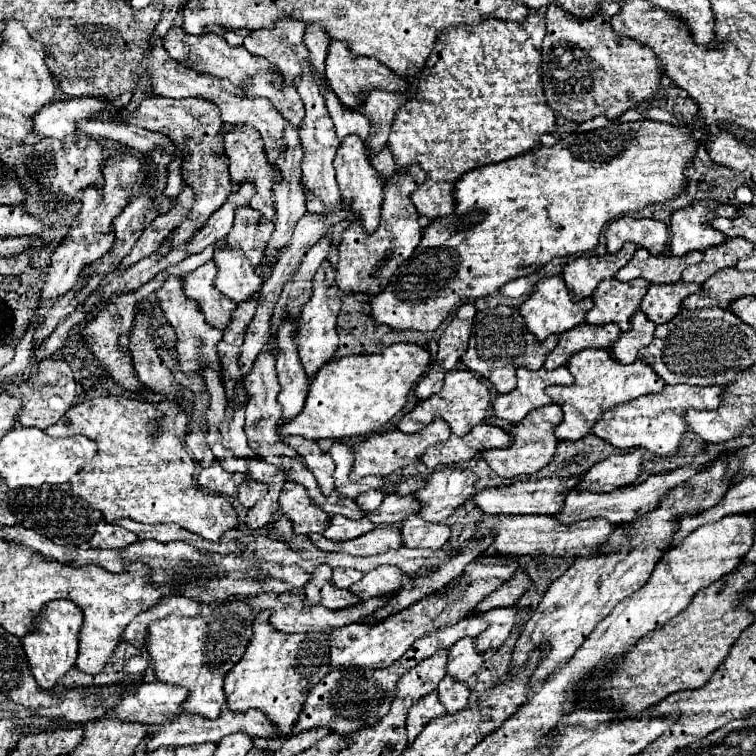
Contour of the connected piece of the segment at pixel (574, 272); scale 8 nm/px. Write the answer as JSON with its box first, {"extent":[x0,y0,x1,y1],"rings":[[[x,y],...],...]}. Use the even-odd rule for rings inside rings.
{"extent":[562,242,636,302],"rings":[[[626,242],[626,244],[622,244],[618,254],[570,258],[564,272],[562,272],[562,278],[568,286],[572,300],[576,302],[576,300],[582,300],[586,296],[592,296],[594,288],[602,280],[614,278],[614,274],[632,260],[634,250],[636,250],[636,244]]]}

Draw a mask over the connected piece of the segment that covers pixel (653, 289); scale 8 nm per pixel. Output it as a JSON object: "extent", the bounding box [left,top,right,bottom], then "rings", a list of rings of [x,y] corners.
{"extent":[640,282,700,324],"rings":[[[674,282],[674,284],[650,284],[646,296],[642,298],[640,310],[652,320],[654,324],[670,322],[678,310],[682,308],[682,300],[690,294],[696,294],[700,284],[692,282]]]}

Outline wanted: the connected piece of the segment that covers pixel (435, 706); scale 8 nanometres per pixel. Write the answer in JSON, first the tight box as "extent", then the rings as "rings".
{"extent":[406,692,446,742],"rings":[[[430,692],[426,698],[422,698],[418,704],[414,704],[408,712],[408,720],[406,720],[406,730],[408,730],[408,738],[410,742],[424,730],[424,726],[436,718],[442,716],[446,712],[446,708],[442,708],[440,700],[438,700],[438,692]]]}

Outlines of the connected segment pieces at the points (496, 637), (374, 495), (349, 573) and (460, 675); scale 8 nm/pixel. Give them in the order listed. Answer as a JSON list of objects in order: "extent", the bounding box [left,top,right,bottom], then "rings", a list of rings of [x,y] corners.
[{"extent":[478,606,516,652],"rings":[[[516,606],[510,608],[494,608],[490,612],[484,612],[482,618],[488,622],[488,628],[478,636],[478,650],[486,652],[490,648],[502,646],[502,642],[510,636],[510,630],[514,626]]]},{"extent":[356,490,384,512],"rings":[[[370,490],[370,492],[366,492],[366,494],[360,494],[360,496],[356,498],[356,504],[360,506],[360,510],[364,510],[364,512],[372,512],[372,510],[376,510],[376,508],[380,506],[382,498],[384,498],[382,492]]]},{"extent":[334,568,364,588],"rings":[[[334,568],[334,584],[338,588],[350,588],[358,578],[362,578],[364,572],[360,570],[344,570],[344,568]]]},{"extent":[448,638,484,680],"rings":[[[462,638],[450,648],[448,656],[448,674],[454,680],[468,680],[472,674],[480,670],[484,662],[484,654],[476,652],[476,638]]]}]

